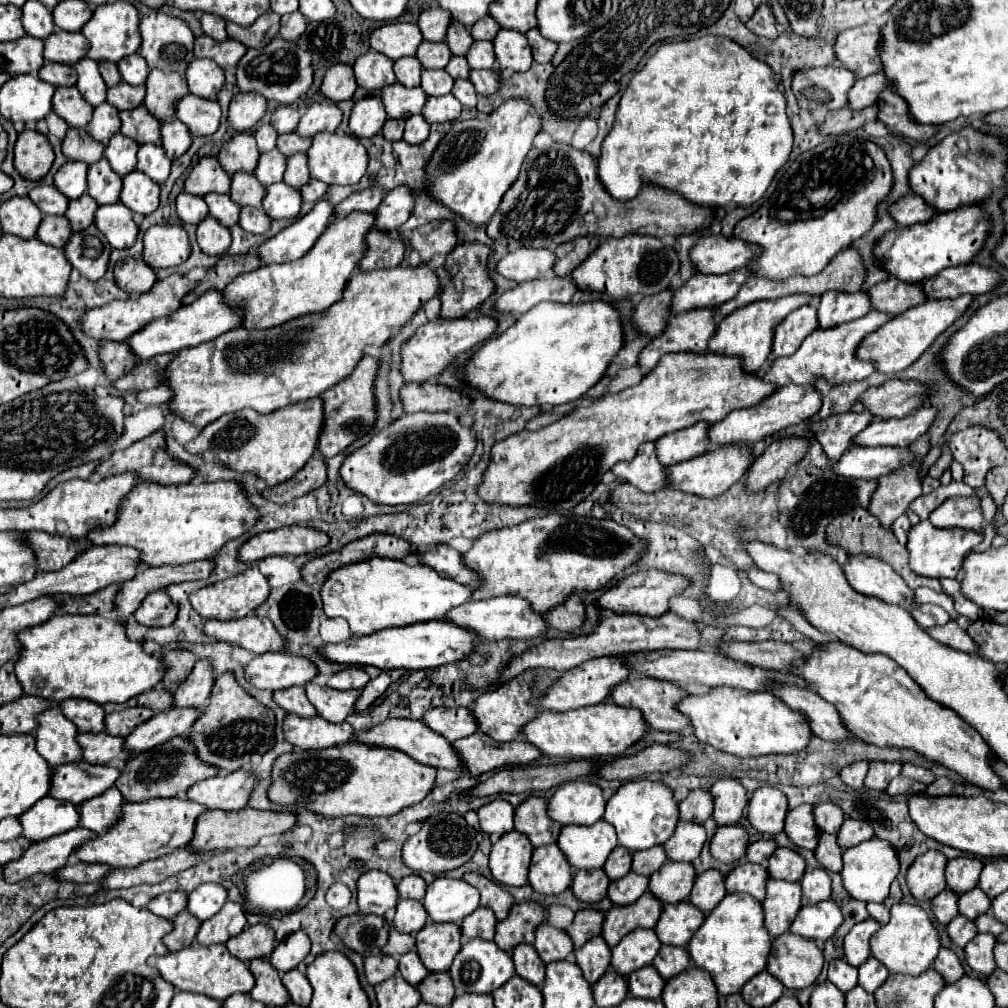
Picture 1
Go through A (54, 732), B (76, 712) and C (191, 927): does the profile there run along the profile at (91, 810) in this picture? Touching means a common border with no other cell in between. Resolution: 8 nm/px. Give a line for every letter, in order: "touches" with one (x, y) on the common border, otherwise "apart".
A: apart
B: apart
C: apart

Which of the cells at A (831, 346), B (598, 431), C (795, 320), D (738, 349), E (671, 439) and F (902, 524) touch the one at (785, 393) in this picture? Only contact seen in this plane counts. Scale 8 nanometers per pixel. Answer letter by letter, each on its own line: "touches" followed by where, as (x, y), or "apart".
A: touches (797, 384)
B: touches (745, 407)
C: apart
D: apart
E: touches (706, 435)
F: apart

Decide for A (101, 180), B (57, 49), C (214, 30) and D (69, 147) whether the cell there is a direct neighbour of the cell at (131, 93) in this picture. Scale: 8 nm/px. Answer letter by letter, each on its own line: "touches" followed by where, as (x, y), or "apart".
A: apart
B: apart
C: apart
D: apart

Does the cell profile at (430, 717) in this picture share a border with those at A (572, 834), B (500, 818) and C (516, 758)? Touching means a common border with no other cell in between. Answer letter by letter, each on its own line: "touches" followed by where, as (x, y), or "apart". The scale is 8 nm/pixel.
A: apart
B: apart
C: touches (464, 737)

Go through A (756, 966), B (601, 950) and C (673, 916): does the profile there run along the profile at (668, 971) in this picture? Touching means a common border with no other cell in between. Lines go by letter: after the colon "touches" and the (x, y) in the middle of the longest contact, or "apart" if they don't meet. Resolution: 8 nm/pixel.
A: touches (689, 955)
B: apart
C: touches (674, 945)

